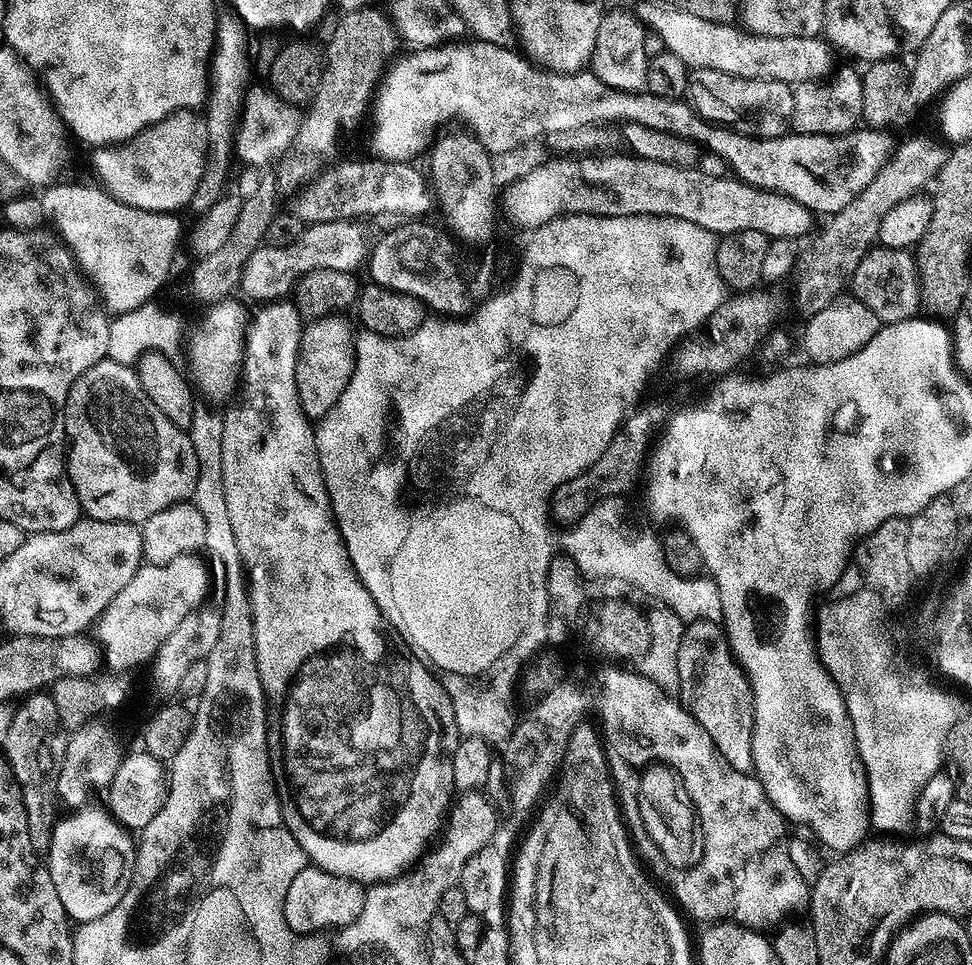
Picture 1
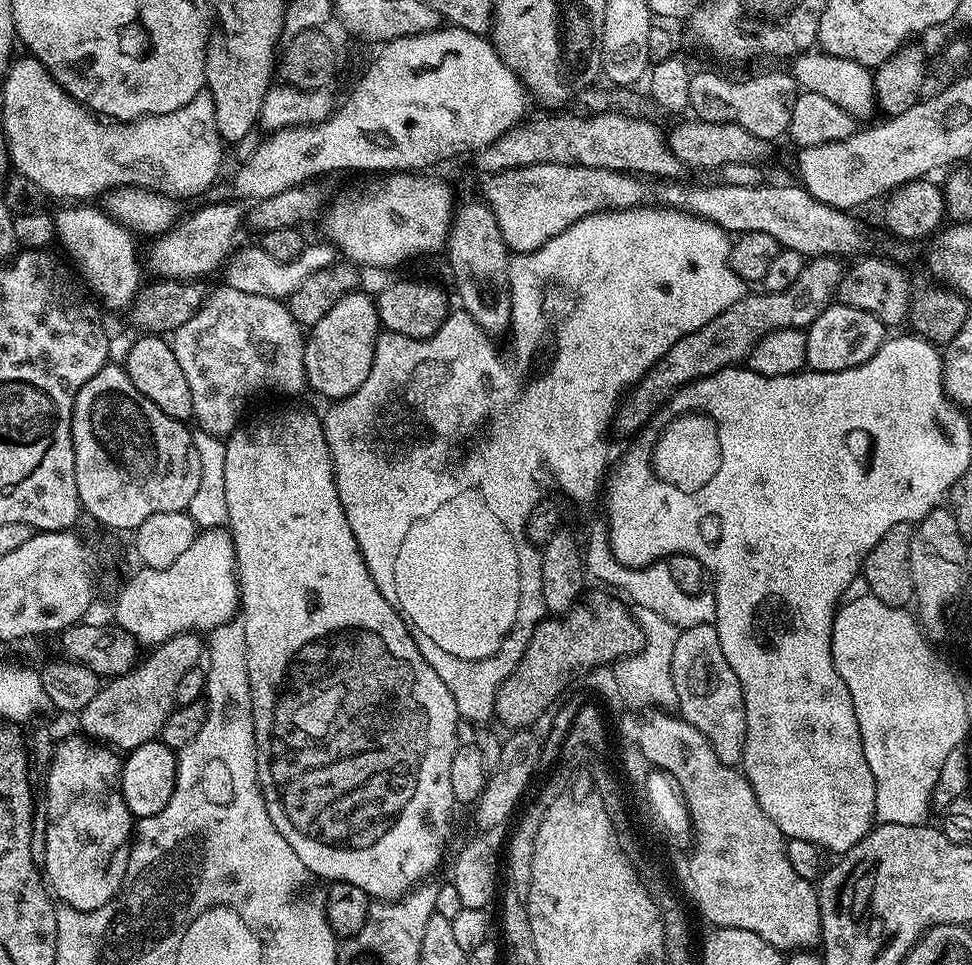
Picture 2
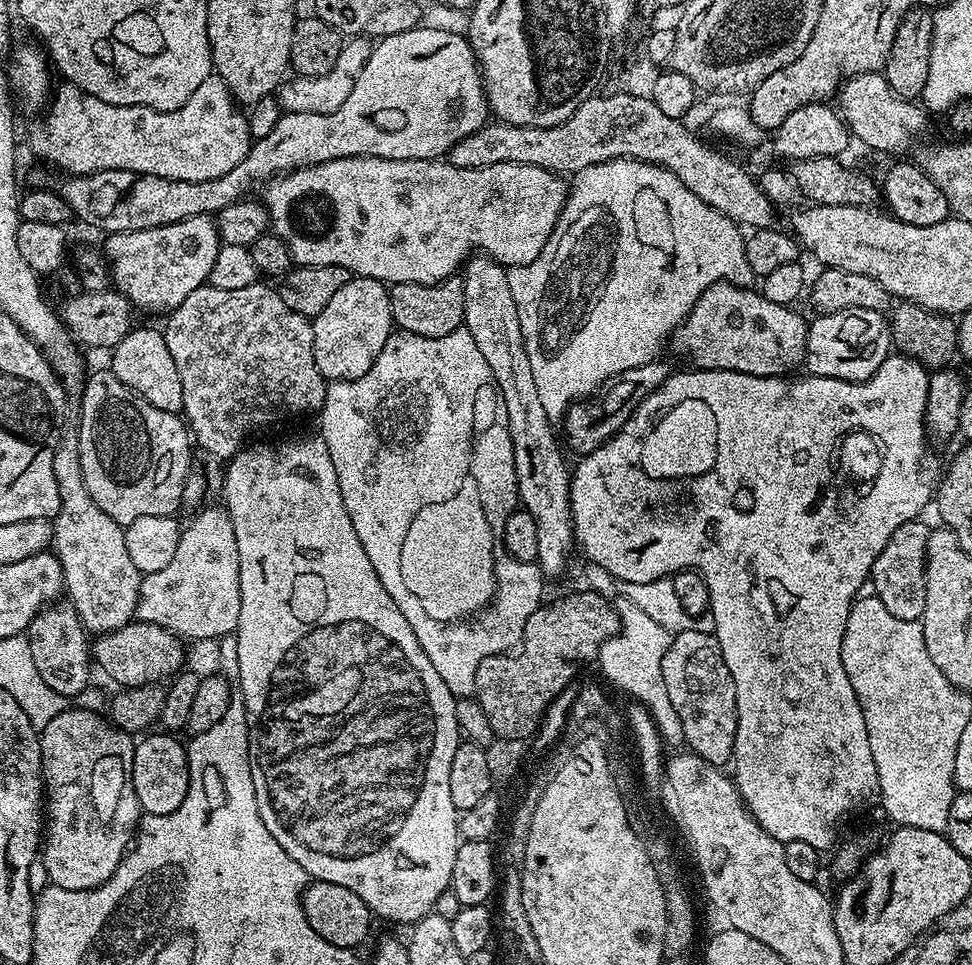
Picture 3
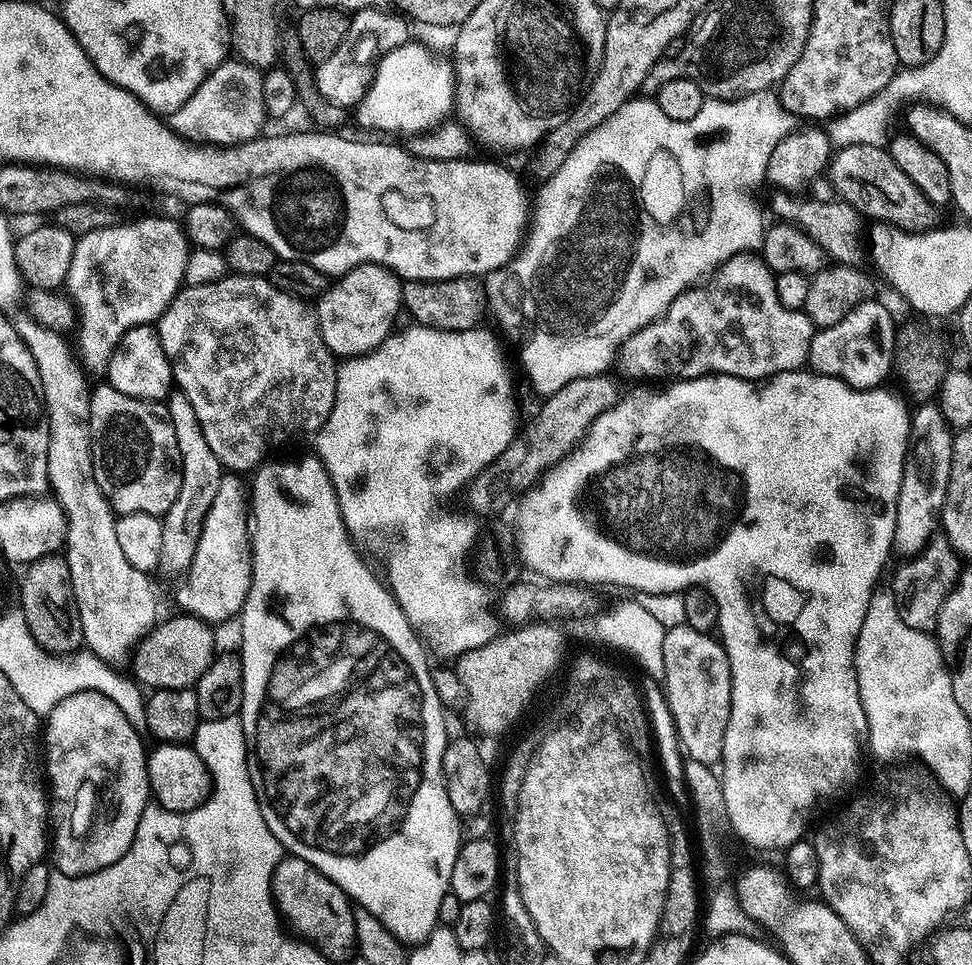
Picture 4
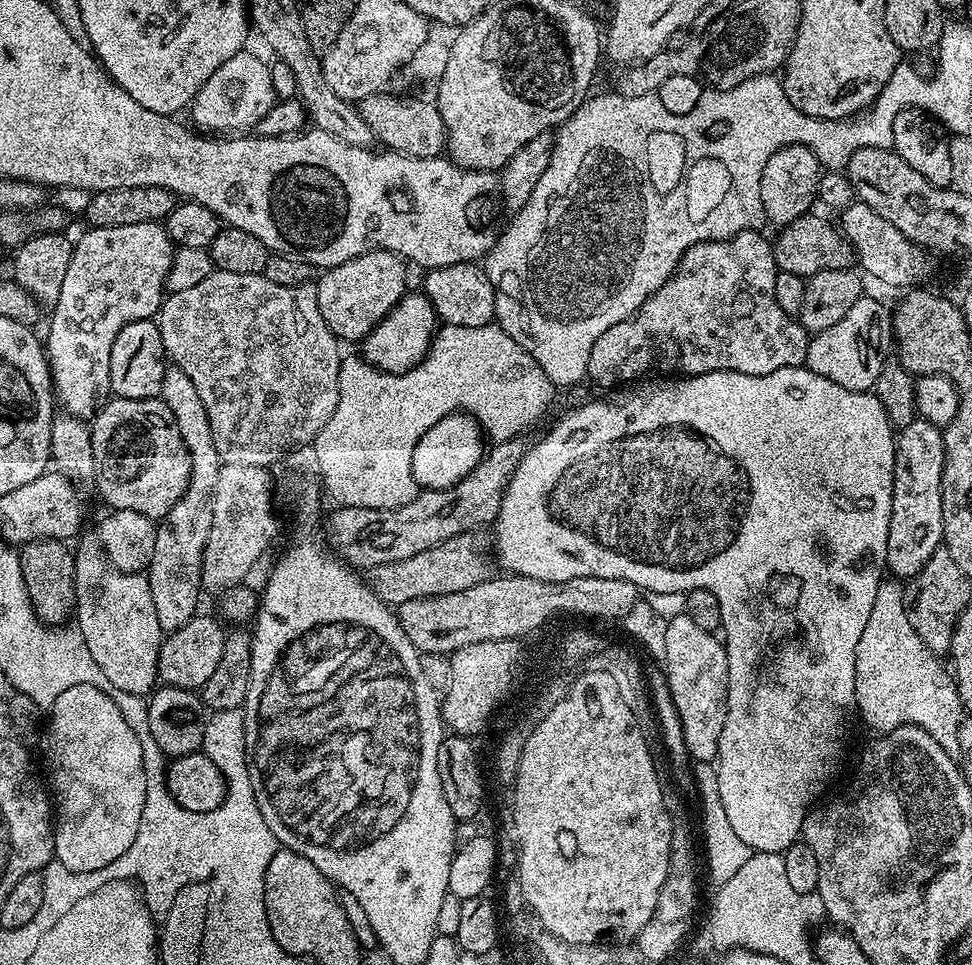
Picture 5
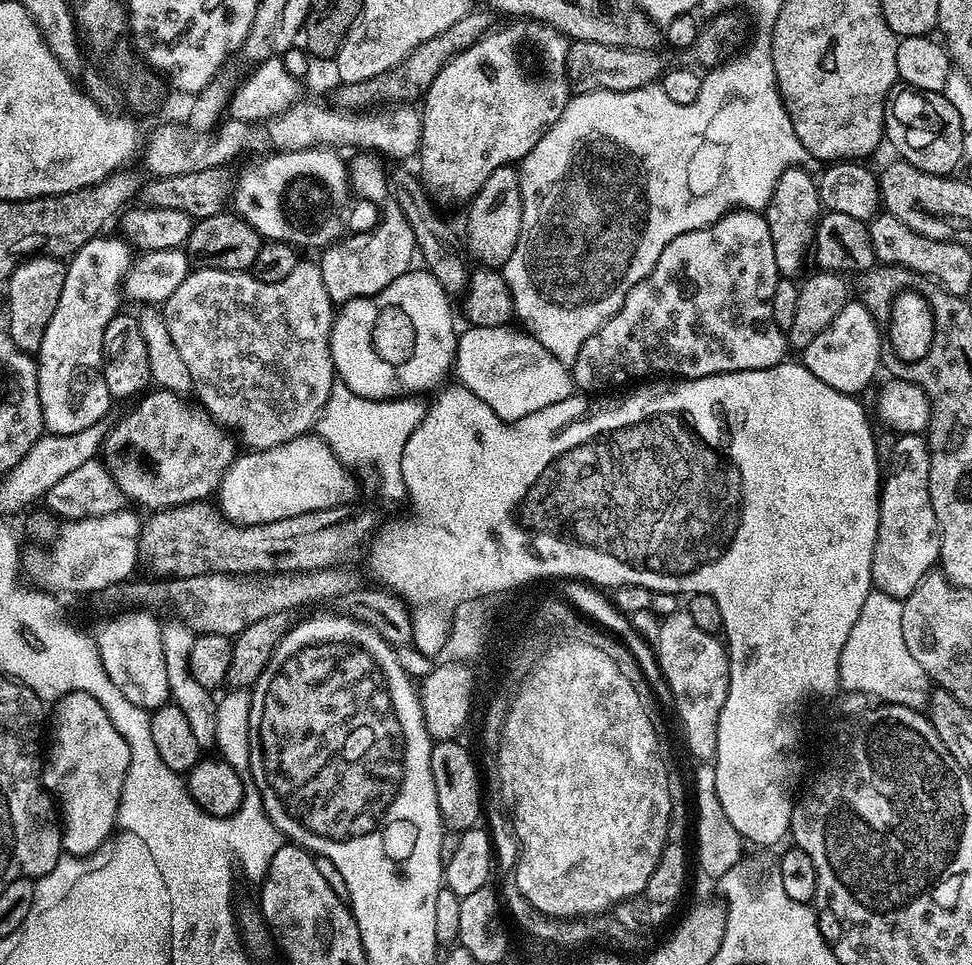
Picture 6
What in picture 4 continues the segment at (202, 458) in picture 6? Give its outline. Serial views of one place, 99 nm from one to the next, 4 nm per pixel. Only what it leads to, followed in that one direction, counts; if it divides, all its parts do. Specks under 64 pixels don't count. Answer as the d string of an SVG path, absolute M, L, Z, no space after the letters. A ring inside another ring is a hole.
M101 382L97 388L95 385L91 389L91 394L88 433L92 443L92 469L94 470L94 478L98 482L98 490L102 490L108 505L111 506L113 512L120 516L125 516L126 514L150 514L151 516L163 517L164 512L170 510L170 506L174 506L174 498L178 498L178 486L180 485L180 455L178 454L178 438L174 438L174 426L161 409L160 412L156 409L159 407L153 401L130 398L126 394L114 390L112 385L107 382Z

